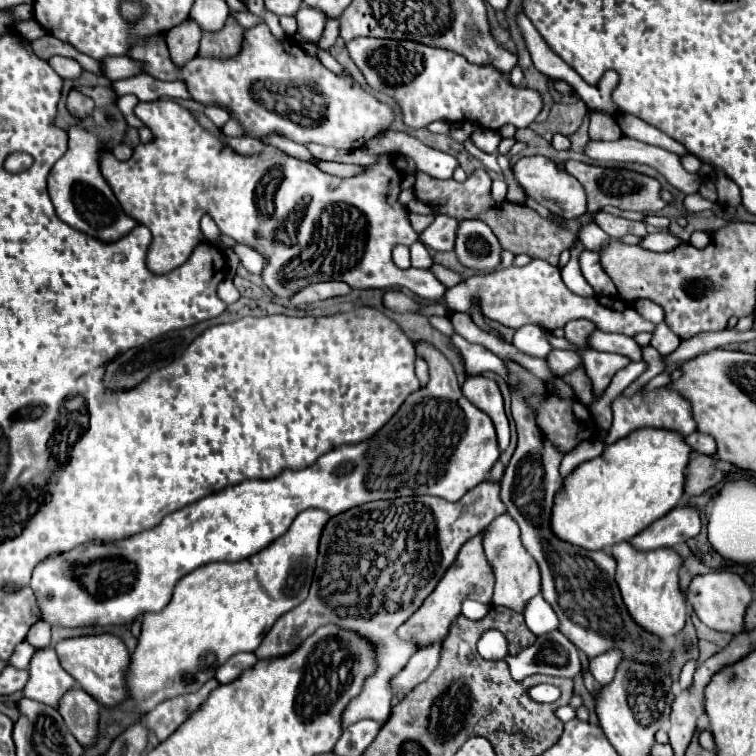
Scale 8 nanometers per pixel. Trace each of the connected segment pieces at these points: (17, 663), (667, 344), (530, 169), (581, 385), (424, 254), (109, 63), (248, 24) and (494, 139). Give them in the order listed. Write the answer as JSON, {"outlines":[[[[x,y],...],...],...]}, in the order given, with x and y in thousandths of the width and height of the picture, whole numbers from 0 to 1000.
{"outlines":[[[[30,847],[30,849],[20,857],[20,862],[15,865],[12,876],[15,876],[20,884],[36,884],[44,862],[46,862],[46,857],[44,857],[41,852],[36,852],[36,847]]],[[[869,429],[869,434],[864,437],[864,450],[861,455],[872,463],[872,468],[888,468],[896,458],[898,458],[901,447],[896,447],[885,434],[882,429]]],[[[700,206],[700,209],[687,209],[679,217],[679,230],[684,241],[694,249],[694,254],[716,272],[721,272],[726,280],[742,286],[742,288],[763,288],[776,280],[774,270],[774,251],[771,246],[761,238],[753,235],[747,225],[739,225],[737,217],[721,206]]],[[[772,484],[763,487],[755,495],[750,495],[745,499],[745,503],[753,508],[758,516],[761,516],[761,524],[763,528],[779,538],[784,532],[783,507],[776,497]]],[[[549,320],[546,325],[541,325],[541,331],[544,331],[544,352],[567,356],[574,349],[566,328],[557,320]]],[[[160,74],[160,77],[142,77],[136,79],[136,95],[144,106],[163,106],[163,103],[173,103],[187,98],[187,85],[181,85],[179,79]]],[[[304,13],[303,20],[308,21],[312,28],[323,37],[333,37],[337,36],[343,29],[345,29],[345,24],[331,16],[315,16]]],[[[631,169],[626,177],[623,177],[623,185],[646,204],[653,204],[657,201],[660,189],[663,188],[663,177],[657,172],[636,172]]]]}

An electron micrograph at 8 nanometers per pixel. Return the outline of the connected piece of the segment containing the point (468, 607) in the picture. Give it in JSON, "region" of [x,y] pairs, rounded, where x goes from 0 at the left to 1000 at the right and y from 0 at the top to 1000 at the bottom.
{"region":[[[612,794],[612,802],[610,802],[610,812],[618,815],[620,820],[636,820],[644,812],[644,807],[647,802],[626,796],[626,794]]]}

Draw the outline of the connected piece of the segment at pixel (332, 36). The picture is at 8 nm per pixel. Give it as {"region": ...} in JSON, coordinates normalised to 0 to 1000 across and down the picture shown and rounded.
{"region":[[[433,26],[430,40],[427,40],[427,48],[425,48],[425,53],[419,56],[419,61],[422,61],[425,66],[435,66],[435,63],[443,58],[446,48],[448,48],[448,26]]]}

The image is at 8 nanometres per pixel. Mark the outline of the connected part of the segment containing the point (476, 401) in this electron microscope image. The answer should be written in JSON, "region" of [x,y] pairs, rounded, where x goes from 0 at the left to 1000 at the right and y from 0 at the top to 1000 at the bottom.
{"region":[[[618,497],[615,508],[612,508],[612,524],[626,537],[631,537],[642,548],[647,548],[647,553],[652,556],[655,569],[657,569],[660,593],[665,598],[673,590],[673,556],[668,550],[665,524],[663,524],[657,505],[649,500],[642,500],[642,497]]]}

